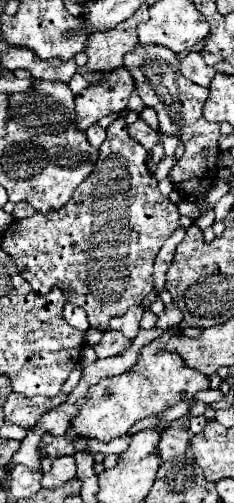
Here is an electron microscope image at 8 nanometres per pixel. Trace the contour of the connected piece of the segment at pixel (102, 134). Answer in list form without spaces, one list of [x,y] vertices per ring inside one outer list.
[[[94,124],[94,126],[90,126],[90,128],[86,130],[86,136],[88,136],[88,142],[90,142],[94,148],[100,148],[102,142],[104,142],[104,138],[106,138],[106,130],[100,128],[98,124]]]

